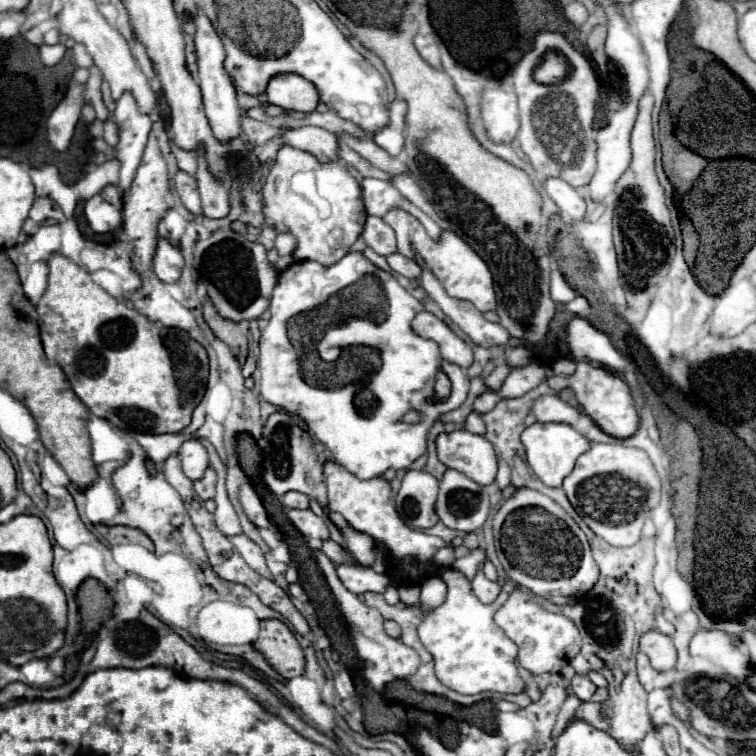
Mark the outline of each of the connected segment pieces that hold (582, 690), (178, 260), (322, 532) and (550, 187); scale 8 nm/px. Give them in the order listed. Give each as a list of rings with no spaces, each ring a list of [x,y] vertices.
[[[574,676],[572,678],[572,692],[582,700],[582,702],[588,702],[590,700],[590,696],[594,694],[594,690],[596,690],[596,686],[586,678],[586,676]]]
[[[160,238],[158,250],[156,250],[156,256],[154,256],[154,272],[156,272],[156,276],[162,282],[174,284],[174,282],[178,282],[178,278],[182,274],[182,268],[184,268],[184,258],[182,258],[180,248],[170,244],[170,240]]]
[[[288,510],[288,518],[312,542],[322,542],[330,538],[326,522],[312,510]]]
[[[546,178],[544,180],[544,190],[556,202],[562,216],[566,216],[570,220],[582,220],[584,218],[586,202],[578,194],[576,188],[572,188],[570,184],[566,184],[560,178]]]

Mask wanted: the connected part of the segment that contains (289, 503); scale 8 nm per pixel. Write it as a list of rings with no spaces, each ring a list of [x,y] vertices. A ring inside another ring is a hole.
[[[286,492],[282,496],[282,504],[286,508],[308,508],[308,496],[304,496],[302,492]]]

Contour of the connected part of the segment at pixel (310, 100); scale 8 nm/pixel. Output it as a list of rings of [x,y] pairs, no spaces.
[[[278,74],[270,78],[266,86],[268,104],[282,106],[284,110],[294,112],[314,112],[318,104],[318,90],[312,82],[298,74]]]

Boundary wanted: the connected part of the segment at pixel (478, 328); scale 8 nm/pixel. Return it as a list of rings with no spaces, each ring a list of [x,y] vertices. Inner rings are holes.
[[[414,254],[416,264],[420,266],[422,274],[418,278],[420,286],[426,290],[426,294],[442,308],[442,312],[456,322],[476,344],[490,348],[496,344],[508,344],[510,334],[506,332],[504,326],[488,322],[484,318],[484,314],[480,310],[476,310],[476,306],[468,300],[456,300],[452,296],[448,296],[442,288],[442,284],[438,282],[438,278],[432,274],[432,270],[424,264],[424,260],[420,258],[420,254]]]

